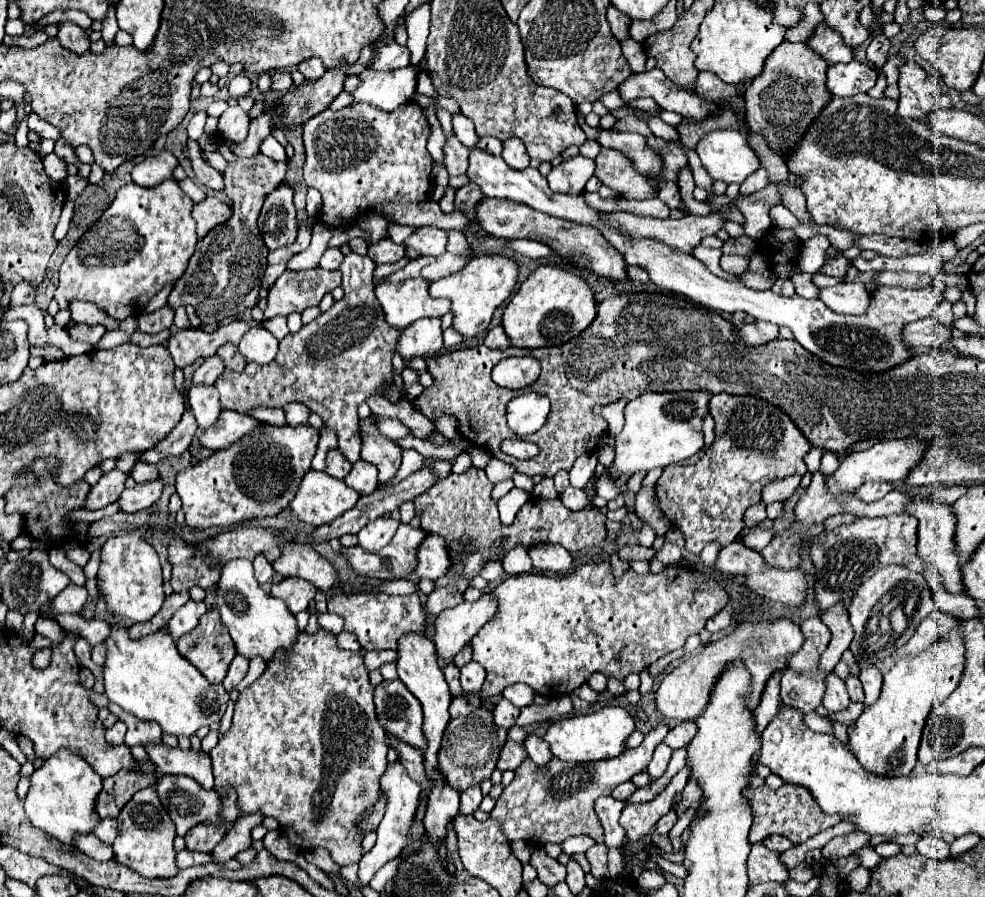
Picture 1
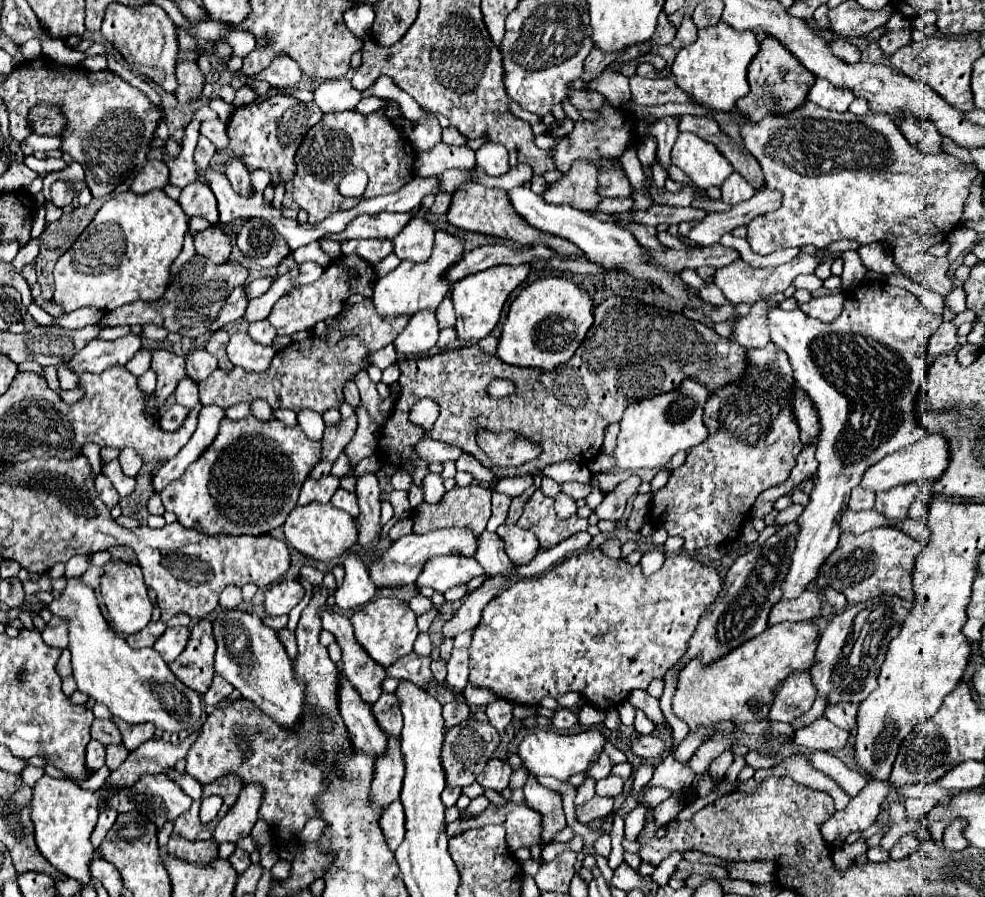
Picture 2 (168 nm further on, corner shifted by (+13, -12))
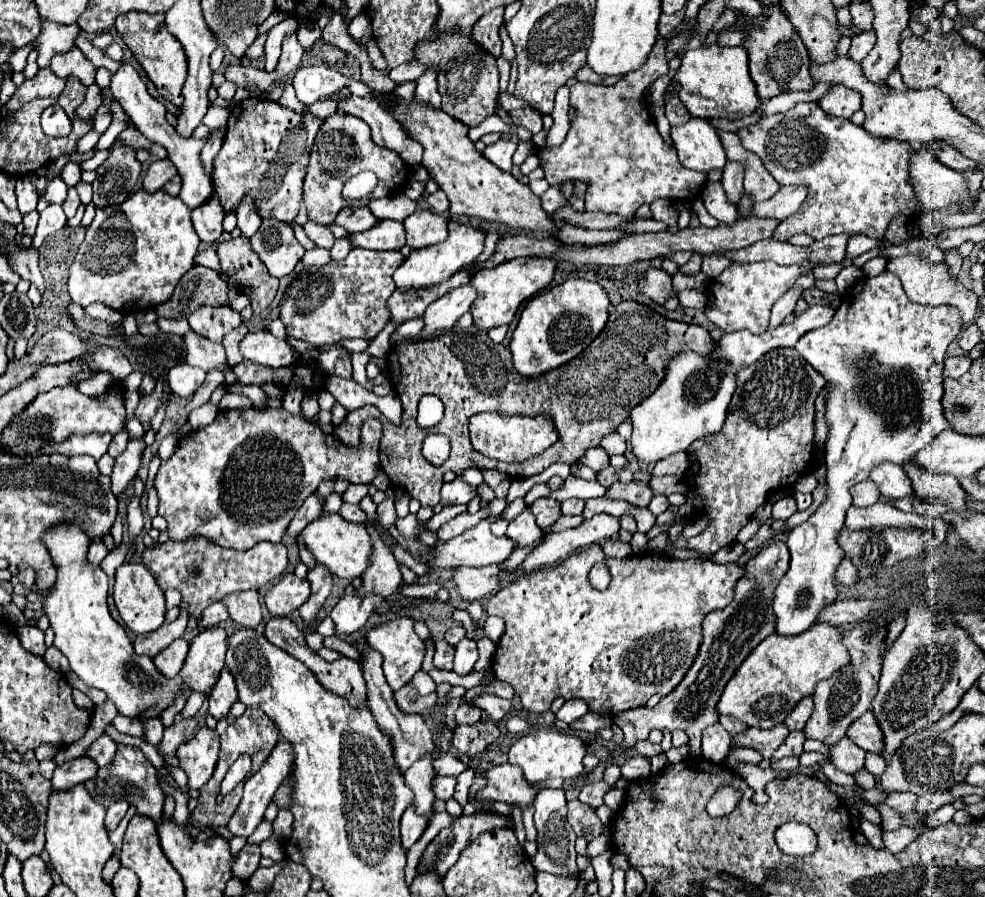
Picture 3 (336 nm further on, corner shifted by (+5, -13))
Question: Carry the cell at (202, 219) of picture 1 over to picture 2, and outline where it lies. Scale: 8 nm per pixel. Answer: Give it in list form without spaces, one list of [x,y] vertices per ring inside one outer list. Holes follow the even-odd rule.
[[[215,225],[197,233],[193,237],[193,241],[195,241],[195,247],[197,247],[197,255],[207,257],[209,261],[213,261],[217,265],[225,263],[231,255],[231,249],[233,249],[231,247],[231,237]]]

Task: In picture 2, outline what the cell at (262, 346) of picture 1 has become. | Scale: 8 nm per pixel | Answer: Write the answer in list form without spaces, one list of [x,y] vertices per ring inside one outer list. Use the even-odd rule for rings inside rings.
[[[235,333],[231,335],[231,341],[227,345],[229,361],[237,367],[243,367],[245,371],[261,373],[269,369],[271,359],[275,355],[275,347],[261,345],[249,337],[249,333]]]

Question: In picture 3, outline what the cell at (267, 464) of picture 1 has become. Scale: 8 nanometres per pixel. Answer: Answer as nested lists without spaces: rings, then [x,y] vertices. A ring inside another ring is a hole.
[[[249,408],[249,410],[229,410],[229,412],[219,412],[219,416],[215,418],[213,424],[189,434],[185,440],[179,442],[175,454],[161,464],[157,476],[155,476],[155,488],[157,488],[157,496],[159,496],[159,514],[167,520],[167,528],[169,528],[169,538],[171,540],[187,540],[187,538],[193,538],[197,534],[213,540],[215,544],[219,546],[225,546],[225,548],[235,548],[235,550],[247,550],[251,546],[255,546],[257,542],[261,540],[269,540],[269,542],[279,542],[281,536],[285,534],[289,522],[293,520],[295,512],[299,510],[299,506],[305,502],[307,496],[311,496],[319,482],[323,478],[347,478],[349,482],[357,484],[357,482],[371,482],[377,472],[379,472],[379,456],[377,456],[377,444],[379,444],[379,438],[381,438],[381,422],[377,422],[375,418],[369,418],[365,420],[363,428],[361,428],[361,446],[359,448],[351,448],[351,446],[345,446],[341,444],[341,440],[335,436],[335,434],[327,434],[323,432],[321,428],[309,424],[307,420],[299,418],[299,416],[293,416],[291,412],[287,410],[275,410],[275,408],[265,408],[265,410],[255,410],[255,408]]]

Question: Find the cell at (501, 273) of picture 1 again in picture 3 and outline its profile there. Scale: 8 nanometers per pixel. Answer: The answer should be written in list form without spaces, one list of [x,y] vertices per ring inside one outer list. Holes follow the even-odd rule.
[[[513,258],[509,262],[503,262],[501,266],[485,268],[481,272],[477,272],[469,282],[477,290],[477,298],[471,306],[473,326],[477,330],[487,332],[491,328],[511,324],[519,304],[523,300],[527,300],[529,296],[533,296],[535,292],[549,286],[549,282],[553,280],[555,264],[557,262],[553,262],[553,260],[541,260],[541,258]]]

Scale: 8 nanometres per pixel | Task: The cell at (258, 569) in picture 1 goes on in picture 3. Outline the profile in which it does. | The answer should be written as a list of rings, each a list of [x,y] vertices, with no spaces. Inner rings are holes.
[[[215,602],[213,606],[209,606],[209,608],[205,610],[205,614],[203,614],[199,626],[203,626],[203,628],[207,628],[207,626],[215,626],[215,624],[227,620],[227,618],[229,618],[227,606],[225,606],[223,602]]]

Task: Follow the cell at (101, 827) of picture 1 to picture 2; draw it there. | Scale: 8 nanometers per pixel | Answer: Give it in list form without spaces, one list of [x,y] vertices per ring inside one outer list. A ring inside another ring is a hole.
[[[105,807],[105,809],[99,813],[97,827],[95,827],[93,835],[91,835],[91,843],[93,843],[93,847],[95,847],[95,849],[101,845],[101,841],[103,841],[103,839],[105,839],[105,835],[107,835],[107,831],[113,827],[115,819],[117,819],[117,811],[115,811],[115,809],[111,809],[111,807]]]

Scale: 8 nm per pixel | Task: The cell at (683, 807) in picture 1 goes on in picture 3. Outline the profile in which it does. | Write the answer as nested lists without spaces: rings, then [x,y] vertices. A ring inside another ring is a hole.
[[[813,624],[805,634],[793,638],[771,634],[743,660],[737,674],[727,682],[717,702],[717,714],[733,716],[745,726],[771,728],[781,724],[803,696],[811,696],[819,680],[829,678],[845,664],[849,664],[849,652],[841,644],[839,628],[831,624]]]

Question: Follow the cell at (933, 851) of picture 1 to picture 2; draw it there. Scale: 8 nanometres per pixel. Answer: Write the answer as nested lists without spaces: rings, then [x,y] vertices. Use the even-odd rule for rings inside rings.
[[[903,835],[895,845],[893,845],[893,849],[889,851],[889,855],[891,855],[891,859],[903,859],[903,857],[907,857],[909,853],[915,853],[919,849],[919,839],[915,837],[915,835]]]

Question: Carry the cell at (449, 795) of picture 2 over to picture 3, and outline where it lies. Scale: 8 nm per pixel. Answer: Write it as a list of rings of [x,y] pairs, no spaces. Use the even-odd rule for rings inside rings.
[[[437,776],[433,782],[433,790],[435,790],[437,798],[441,798],[441,800],[453,798],[455,786],[457,786],[457,778],[453,778],[453,776]]]

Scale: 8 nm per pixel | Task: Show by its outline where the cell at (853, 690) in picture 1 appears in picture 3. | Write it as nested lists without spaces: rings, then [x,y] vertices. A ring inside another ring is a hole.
[[[871,710],[865,712],[857,722],[853,722],[853,726],[849,726],[847,736],[863,750],[871,750],[871,752],[879,754],[883,748],[883,734],[881,734],[881,728],[877,726]]]

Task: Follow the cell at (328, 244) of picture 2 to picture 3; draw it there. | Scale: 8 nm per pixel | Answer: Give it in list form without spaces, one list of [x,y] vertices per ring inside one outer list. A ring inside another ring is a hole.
[[[309,220],[305,224],[305,232],[307,236],[317,244],[317,246],[323,246],[327,250],[333,248],[333,242],[335,242],[335,236],[331,234],[331,230],[327,228],[327,225],[315,224],[315,222]]]

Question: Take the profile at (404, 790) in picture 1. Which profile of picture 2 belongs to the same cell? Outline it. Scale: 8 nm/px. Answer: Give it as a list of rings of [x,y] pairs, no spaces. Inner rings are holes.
[[[393,801],[385,813],[381,815],[381,829],[385,829],[385,839],[389,841],[389,849],[397,849],[401,837],[405,835],[405,813],[399,801]]]

